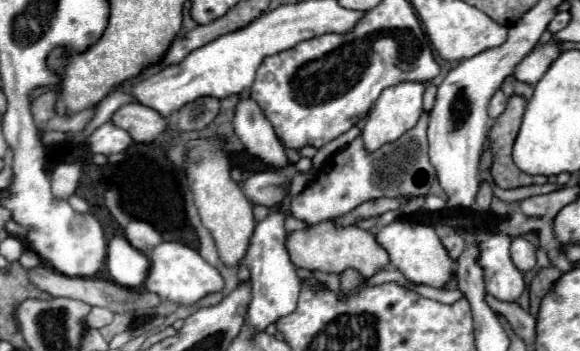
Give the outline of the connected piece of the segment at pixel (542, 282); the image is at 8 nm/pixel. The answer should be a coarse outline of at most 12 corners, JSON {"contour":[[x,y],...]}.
{"contour":[[548,267],[530,283],[530,315],[538,317],[542,299],[562,271]]}

